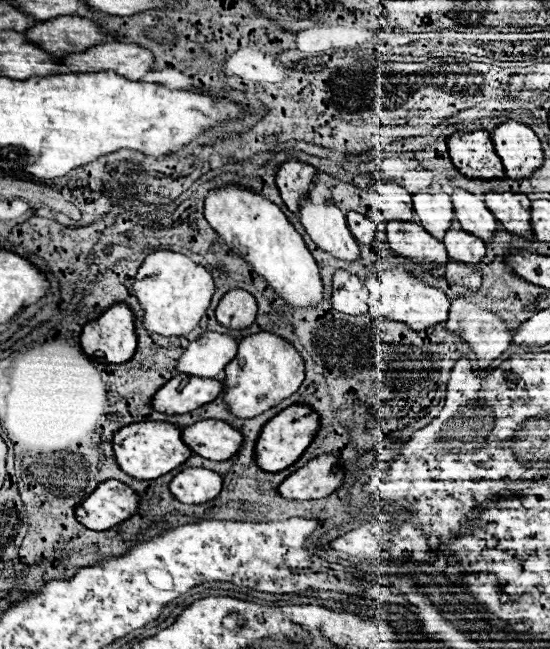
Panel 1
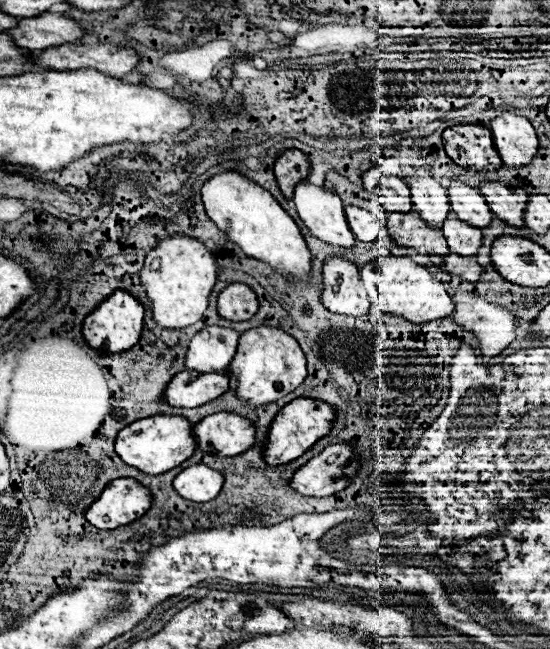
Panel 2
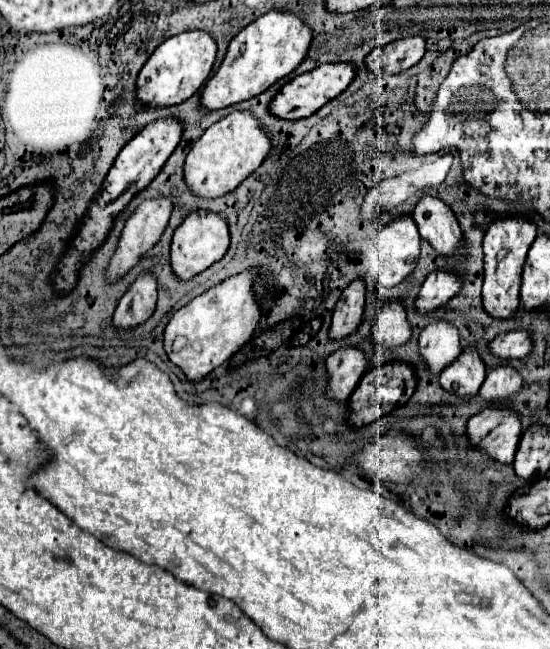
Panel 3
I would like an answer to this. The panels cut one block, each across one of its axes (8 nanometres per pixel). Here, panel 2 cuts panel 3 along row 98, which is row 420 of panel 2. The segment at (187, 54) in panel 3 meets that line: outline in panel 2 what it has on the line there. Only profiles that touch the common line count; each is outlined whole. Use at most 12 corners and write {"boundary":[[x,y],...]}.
{"boundary":[[150,416],[116,436],[116,454],[144,474],[192,456],[192,424]]}

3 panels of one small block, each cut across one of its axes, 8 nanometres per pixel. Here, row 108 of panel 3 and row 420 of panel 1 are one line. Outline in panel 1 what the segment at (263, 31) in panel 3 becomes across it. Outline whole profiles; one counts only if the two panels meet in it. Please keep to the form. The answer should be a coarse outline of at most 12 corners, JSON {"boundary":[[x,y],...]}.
{"boundary":[[226,422],[182,428],[182,440],[206,460],[228,460],[242,436]]}

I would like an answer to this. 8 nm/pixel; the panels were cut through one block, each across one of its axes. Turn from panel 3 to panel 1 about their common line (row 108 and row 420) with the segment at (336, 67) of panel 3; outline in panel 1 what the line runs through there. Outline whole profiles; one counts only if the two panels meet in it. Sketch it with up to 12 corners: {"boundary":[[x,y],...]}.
{"boundary":[[294,404],[264,424],[256,464],[280,472],[318,432],[320,418]]}

